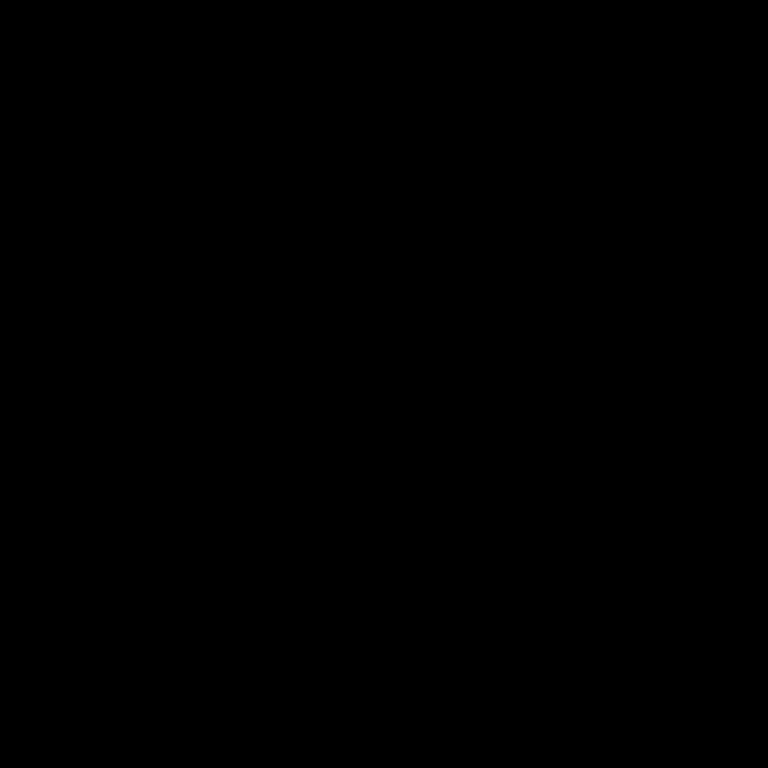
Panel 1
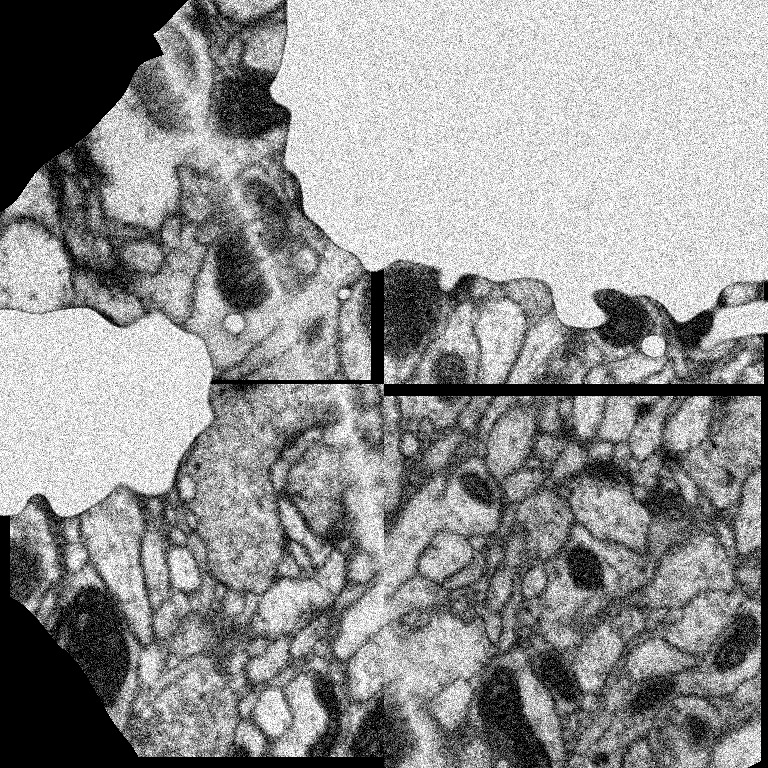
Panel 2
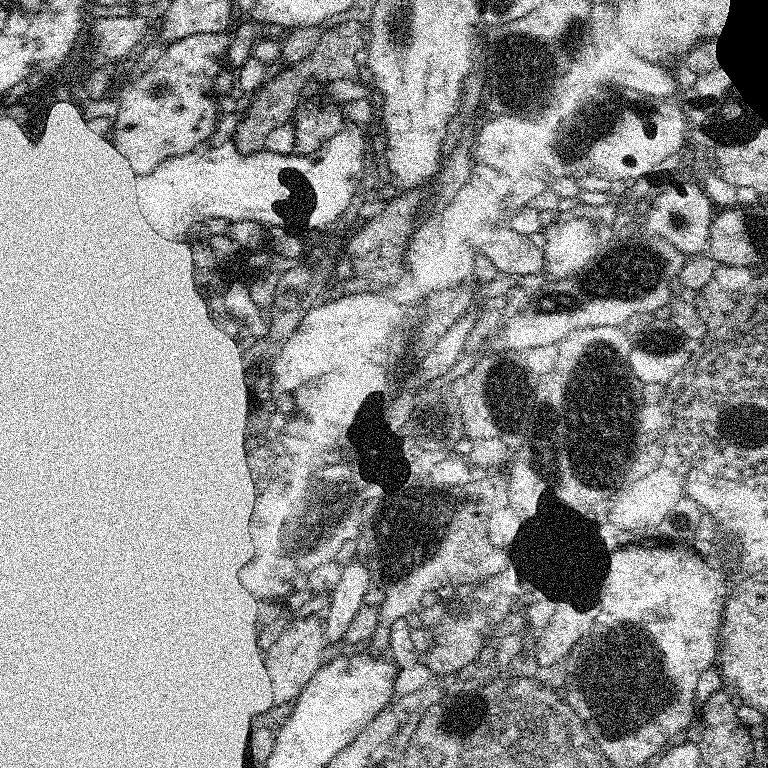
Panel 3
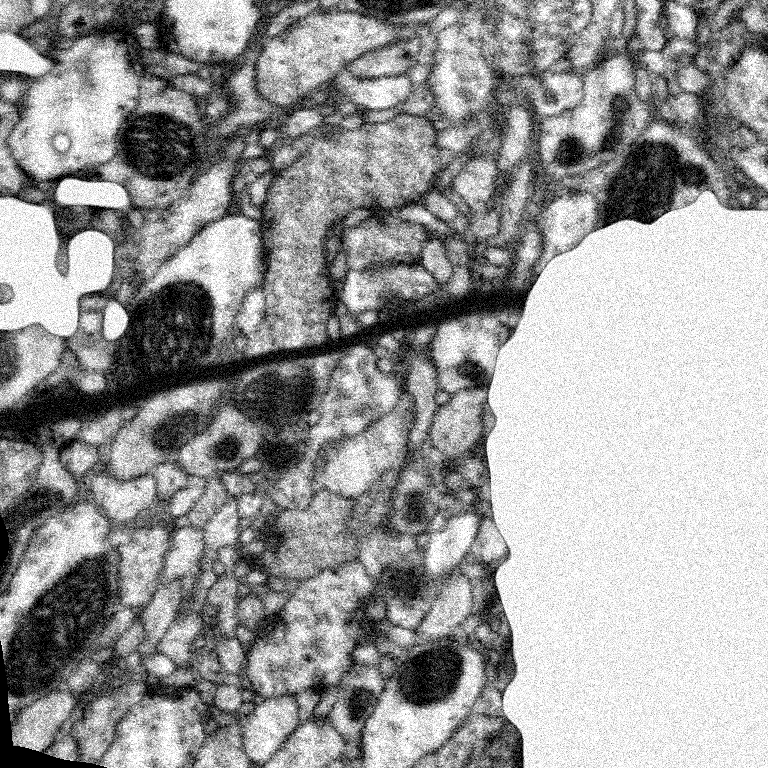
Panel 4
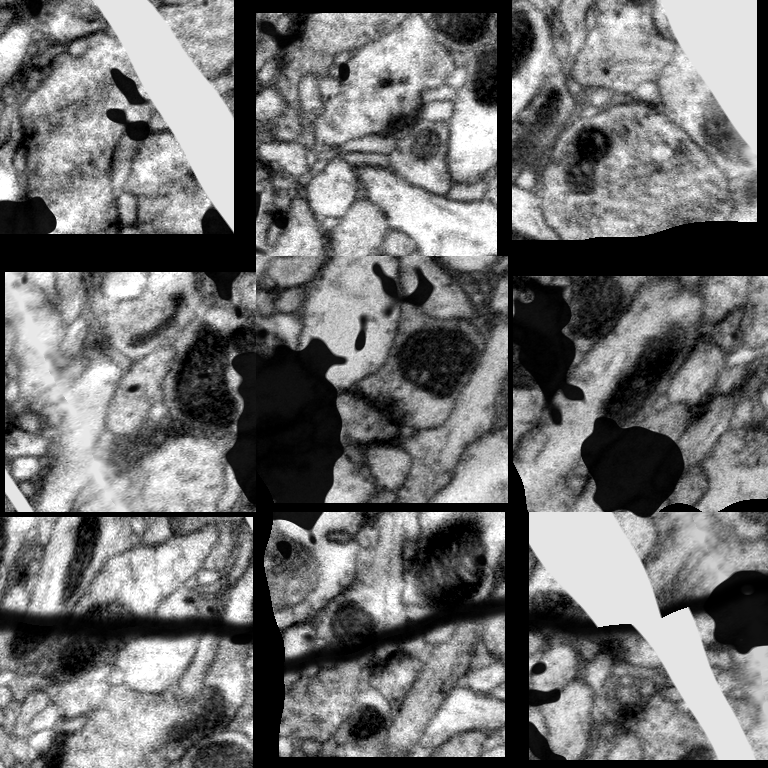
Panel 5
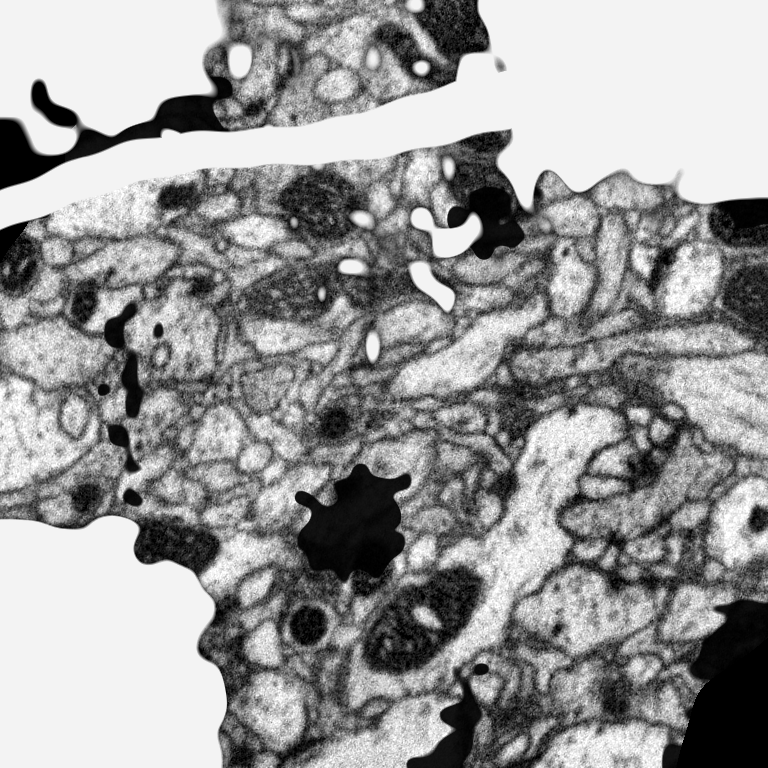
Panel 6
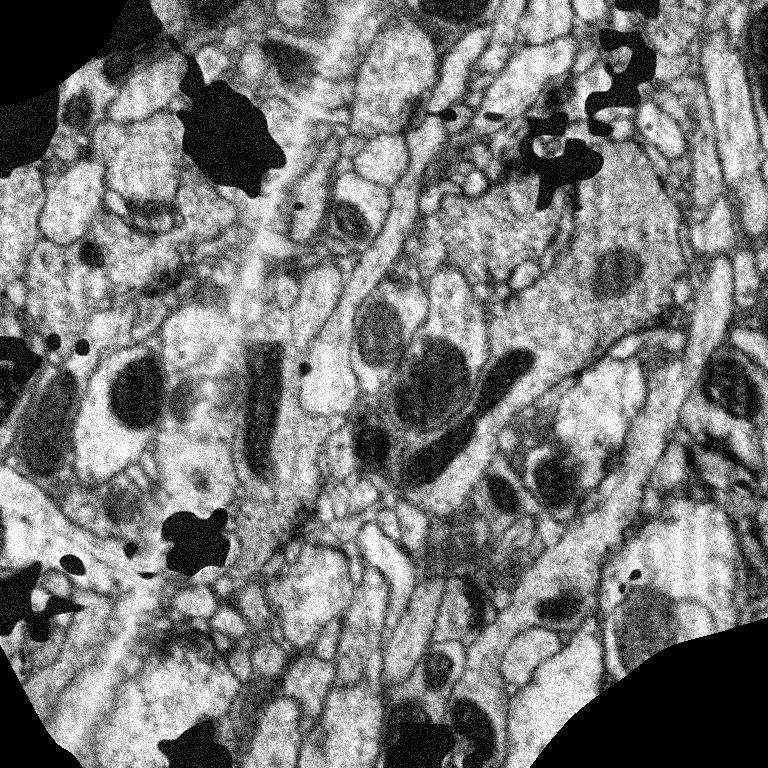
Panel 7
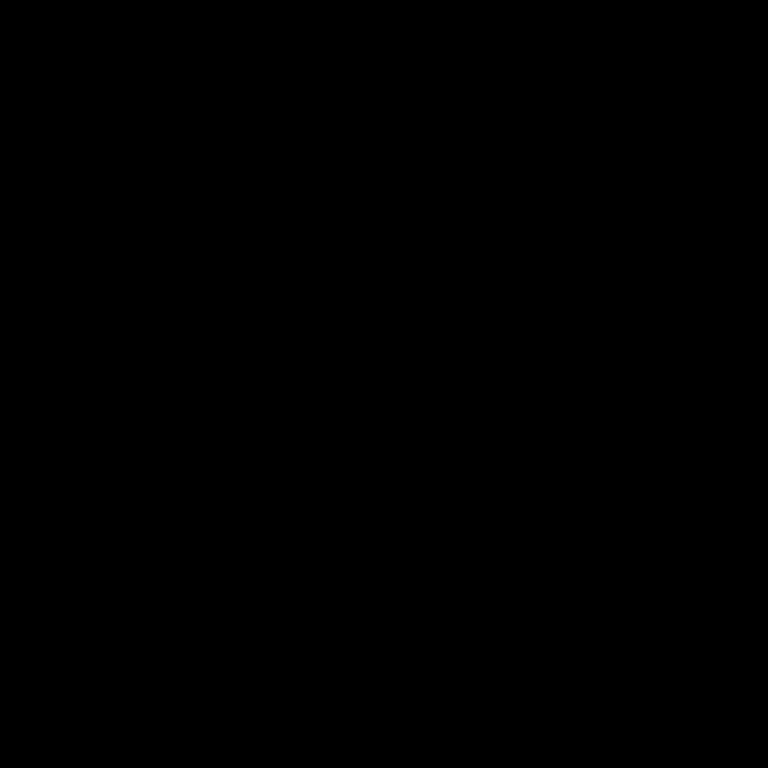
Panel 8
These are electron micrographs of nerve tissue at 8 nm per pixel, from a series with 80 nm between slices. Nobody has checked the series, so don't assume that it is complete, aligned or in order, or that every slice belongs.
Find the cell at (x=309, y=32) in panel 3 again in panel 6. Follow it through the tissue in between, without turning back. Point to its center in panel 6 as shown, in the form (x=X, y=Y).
(x=691, y=514)

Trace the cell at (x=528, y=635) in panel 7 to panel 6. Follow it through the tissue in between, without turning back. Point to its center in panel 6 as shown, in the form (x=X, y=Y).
(x=271, y=704)

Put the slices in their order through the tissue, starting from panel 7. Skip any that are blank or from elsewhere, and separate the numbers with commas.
7, 5, 2, 4, 6, 3

